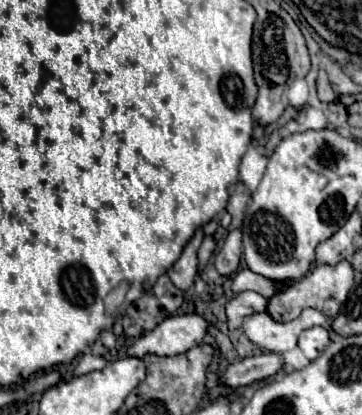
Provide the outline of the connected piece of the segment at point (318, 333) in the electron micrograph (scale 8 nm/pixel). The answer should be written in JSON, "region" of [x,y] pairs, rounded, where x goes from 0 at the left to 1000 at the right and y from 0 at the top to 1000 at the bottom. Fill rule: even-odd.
{"region":[[[862,786],[829,805],[823,834],[851,867],[867,867],[906,834],[906,795],[895,786]]]}

